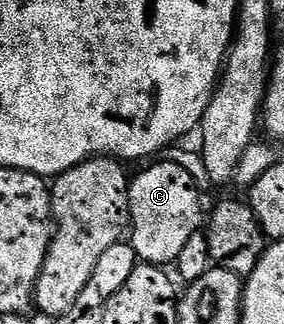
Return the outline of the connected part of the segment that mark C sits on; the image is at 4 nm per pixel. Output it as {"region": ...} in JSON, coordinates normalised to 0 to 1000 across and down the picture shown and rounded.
{"region":[[[574,497],[574,503],[539,503],[542,500],[532,500],[525,506],[532,515],[521,519],[518,528],[493,531],[486,543],[475,537],[458,556],[458,698],[451,704],[451,747],[479,769],[479,781],[486,784],[486,796],[496,809],[539,812],[549,824],[581,827],[588,821],[585,812],[599,812],[599,818],[623,815],[634,778],[648,769],[651,750],[683,725],[701,722],[704,704],[718,688],[718,651],[711,664],[711,602],[697,593],[708,590],[701,568],[683,562],[676,534],[662,534],[662,522],[648,522],[634,509],[620,509],[616,503],[595,497]]]}

